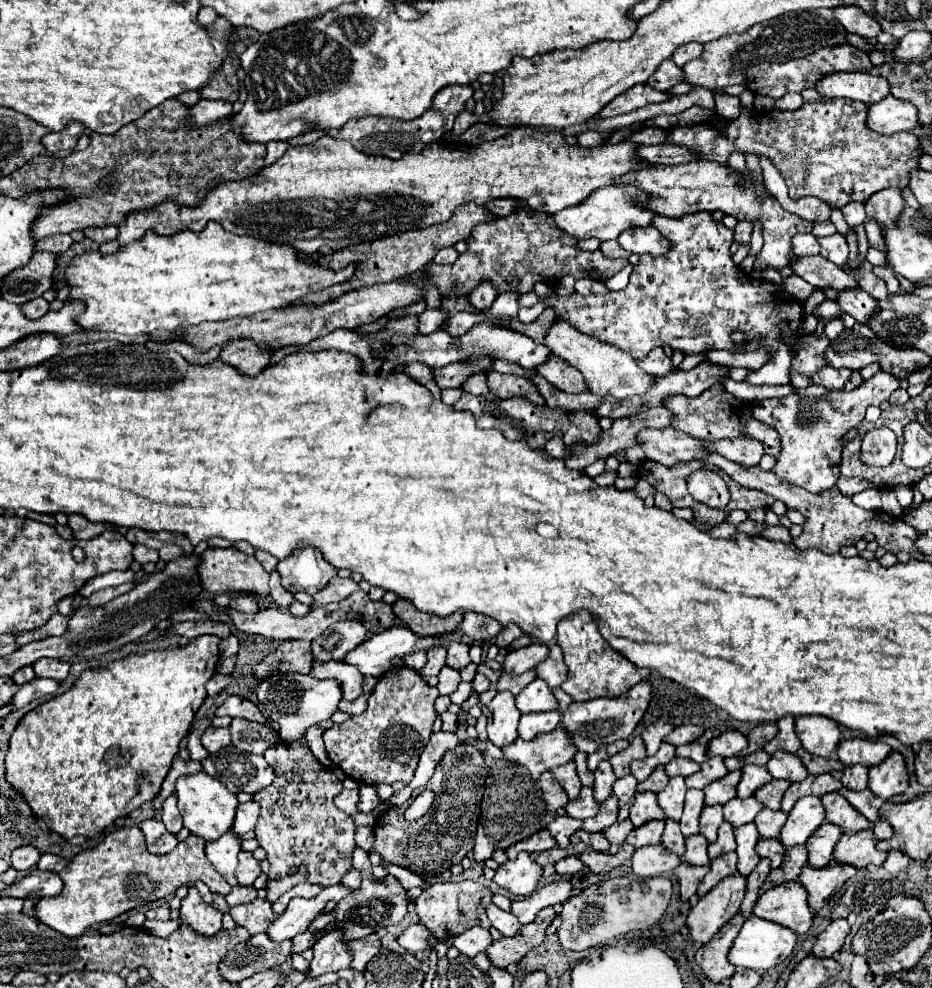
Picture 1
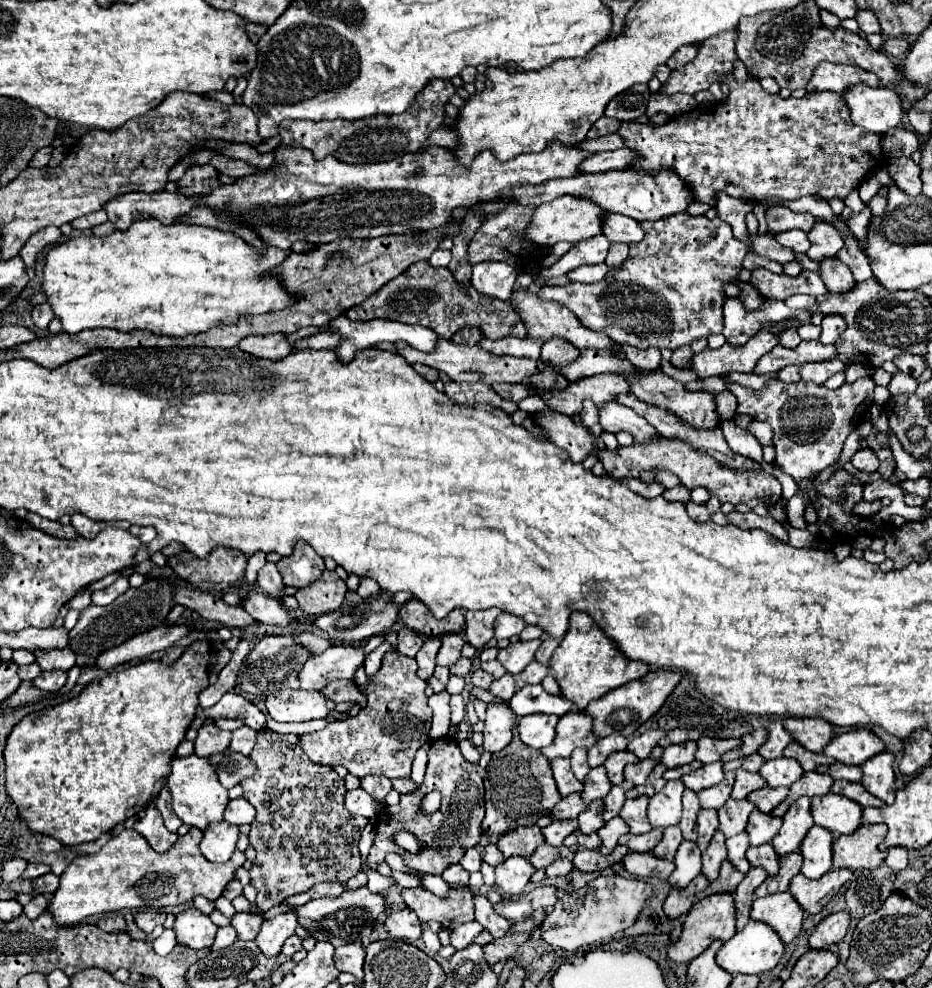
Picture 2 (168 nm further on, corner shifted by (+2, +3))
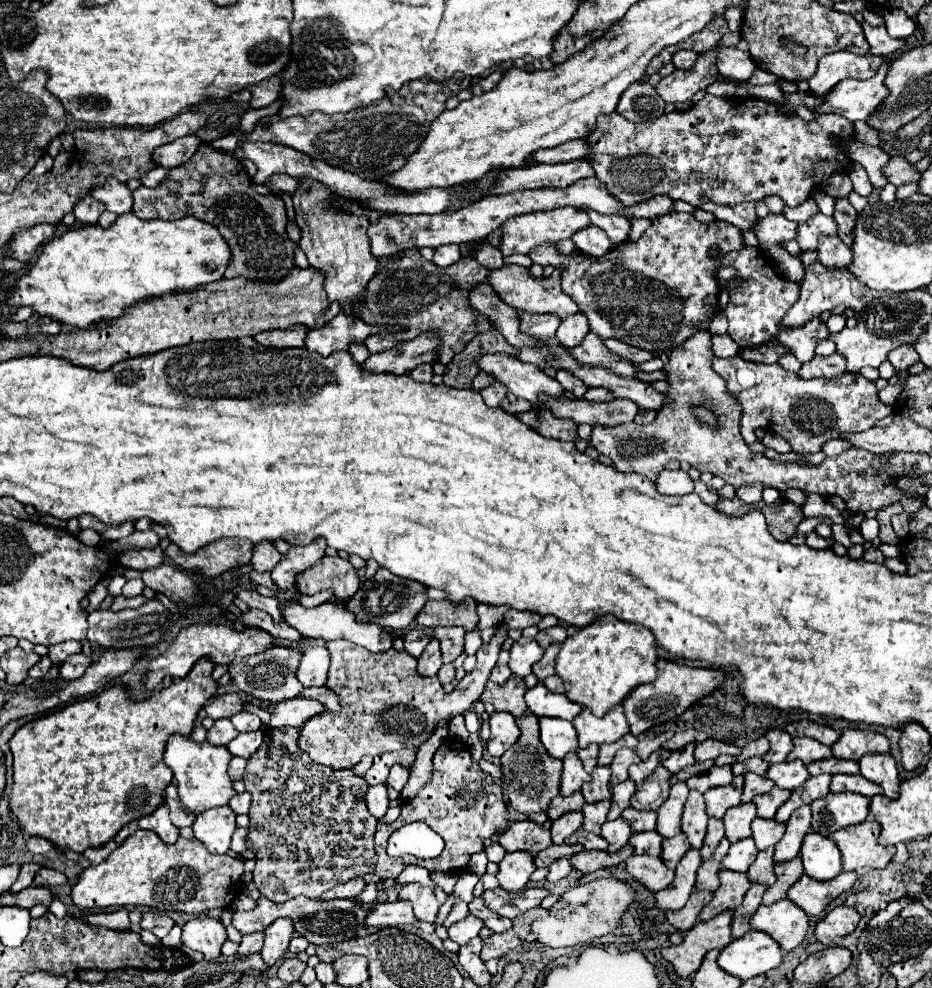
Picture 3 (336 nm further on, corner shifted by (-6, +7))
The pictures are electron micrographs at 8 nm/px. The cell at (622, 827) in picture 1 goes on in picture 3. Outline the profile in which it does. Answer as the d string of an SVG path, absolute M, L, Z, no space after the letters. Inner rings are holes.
M617 818L613 822L605 822L603 830L601 830L601 836L609 842L609 848L607 848L609 854L613 854L619 848L623 848L631 834L633 834L633 830L631 830L631 826L627 824L625 818Z

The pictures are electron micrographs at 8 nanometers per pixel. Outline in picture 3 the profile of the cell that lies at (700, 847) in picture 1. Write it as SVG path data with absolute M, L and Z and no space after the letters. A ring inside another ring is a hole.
M691 848L679 862L679 866L675 870L675 880L667 888L663 888L655 894L657 906L661 910L665 910L665 912L679 910L685 906L685 902L689 900L689 896L695 888L699 864L701 864L701 852L697 848Z

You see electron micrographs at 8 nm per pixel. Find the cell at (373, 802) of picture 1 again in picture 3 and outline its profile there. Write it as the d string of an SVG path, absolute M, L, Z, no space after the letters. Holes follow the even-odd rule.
M393 766L393 768L389 770L389 776L387 776L387 780L385 780L385 786L393 786L397 792L401 792L401 788L403 788L405 782L407 782L407 778L409 778L409 770L407 770L407 768L403 768L403 766Z

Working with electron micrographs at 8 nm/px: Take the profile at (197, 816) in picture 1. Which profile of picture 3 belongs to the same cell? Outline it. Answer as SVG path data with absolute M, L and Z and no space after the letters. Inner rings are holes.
M171 736L163 754L165 764L173 770L173 780L179 790L179 798L185 808L189 808L195 816L209 810L209 808L219 808L227 806L231 796L237 794L233 790L233 782L227 776L227 766L231 760L231 752L225 746L213 746L207 740L197 744L191 738L181 738L181 736Z

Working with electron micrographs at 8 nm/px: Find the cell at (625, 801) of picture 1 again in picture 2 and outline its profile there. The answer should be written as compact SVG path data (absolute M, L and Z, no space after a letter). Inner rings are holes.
M625 780L623 784L613 786L613 788L609 790L609 794L603 798L603 804L605 804L603 820L605 820L605 822L609 822L611 818L615 818L615 816L621 812L623 804L625 804L625 792L627 792L629 788L633 788L633 784L629 784L629 782Z

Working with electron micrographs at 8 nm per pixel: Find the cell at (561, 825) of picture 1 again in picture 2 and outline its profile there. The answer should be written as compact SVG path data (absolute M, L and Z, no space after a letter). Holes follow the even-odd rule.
M553 820L543 828L543 836L551 846L561 846L563 840L577 830L577 820Z

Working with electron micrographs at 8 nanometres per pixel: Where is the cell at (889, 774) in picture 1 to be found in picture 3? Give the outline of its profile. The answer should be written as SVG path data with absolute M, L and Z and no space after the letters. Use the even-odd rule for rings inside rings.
M869 754L859 760L861 776L879 784L889 798L899 796L899 770L891 754Z

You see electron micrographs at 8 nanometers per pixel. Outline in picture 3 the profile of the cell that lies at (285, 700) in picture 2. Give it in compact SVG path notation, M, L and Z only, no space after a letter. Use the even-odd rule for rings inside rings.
M293 698L279 702L271 712L271 722L267 728L283 728L283 726L301 726L313 716L325 712L325 706L311 698Z

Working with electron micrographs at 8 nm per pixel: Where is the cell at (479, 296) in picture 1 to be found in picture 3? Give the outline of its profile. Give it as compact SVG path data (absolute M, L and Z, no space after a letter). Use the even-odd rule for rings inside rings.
M487 242L479 244L479 248L477 248L477 252L475 252L473 258L475 258L481 266L485 266L485 268L489 268L489 270L497 270L497 268L505 266L505 260L503 260L501 250L489 246Z

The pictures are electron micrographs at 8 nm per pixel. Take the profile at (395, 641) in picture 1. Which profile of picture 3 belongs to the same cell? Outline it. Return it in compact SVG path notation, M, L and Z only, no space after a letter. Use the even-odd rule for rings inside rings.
M315 640L311 646L303 650L303 658L297 668L299 682L303 686L325 686L329 664L331 664L329 650L321 640L319 642Z

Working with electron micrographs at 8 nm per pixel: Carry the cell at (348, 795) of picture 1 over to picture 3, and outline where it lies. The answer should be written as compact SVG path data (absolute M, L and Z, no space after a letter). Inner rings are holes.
M379 784L379 786L371 786L371 788L367 790L367 794L365 794L365 802L367 802L369 812L371 812L375 818L385 816L387 806L389 806L387 788L385 788L383 784Z

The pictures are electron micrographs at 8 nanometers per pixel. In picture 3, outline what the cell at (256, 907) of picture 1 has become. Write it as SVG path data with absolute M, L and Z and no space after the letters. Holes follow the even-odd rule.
M253 932L253 934L245 934L241 938L239 944L239 954L251 954L251 952L259 952L263 946L263 932Z

